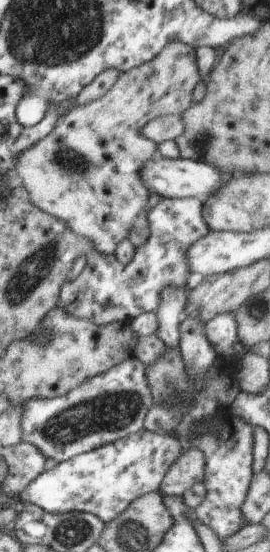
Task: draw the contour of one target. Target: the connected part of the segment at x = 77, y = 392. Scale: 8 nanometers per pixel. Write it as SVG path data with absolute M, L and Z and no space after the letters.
M129 357L105 373L83 382L67 395L29 398L23 404L21 416L22 441L34 445L47 459L51 457L61 463L138 432L143 429L145 416L152 406L152 387L146 376L146 368L136 357Z

